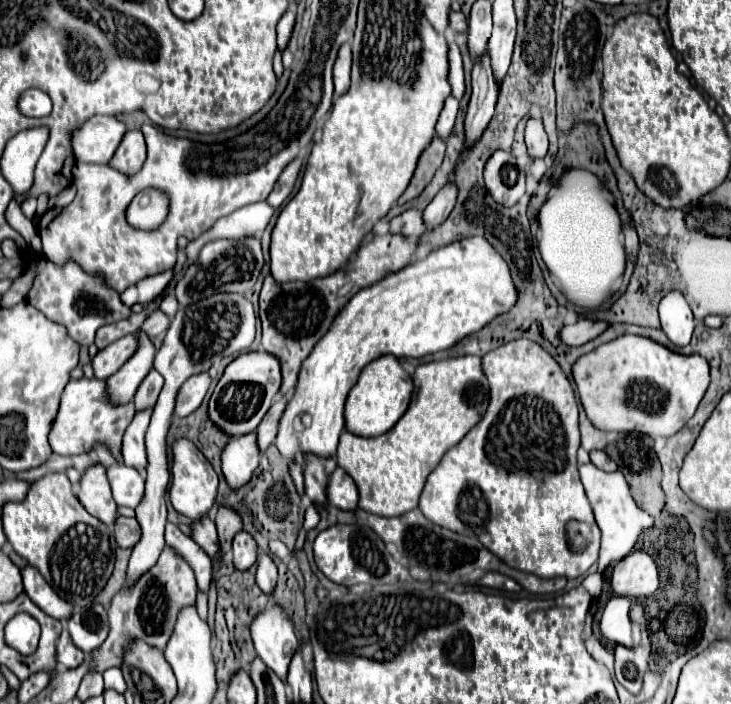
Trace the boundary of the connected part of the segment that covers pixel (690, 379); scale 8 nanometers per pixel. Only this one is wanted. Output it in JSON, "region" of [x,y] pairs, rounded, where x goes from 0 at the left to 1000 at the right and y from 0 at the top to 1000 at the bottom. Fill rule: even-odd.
{"region":[[[867,474],[845,477],[793,506],[782,520],[782,537],[804,597],[826,614],[878,614],[892,622],[922,619],[949,591],[971,545],[971,517],[958,503],[925,503],[911,491]]]}

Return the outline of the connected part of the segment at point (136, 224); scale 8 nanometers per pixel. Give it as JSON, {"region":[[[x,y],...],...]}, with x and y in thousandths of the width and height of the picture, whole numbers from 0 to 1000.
{"region":[[[197,267],[178,287],[178,293],[172,298],[172,313],[181,324],[205,330],[211,324],[219,324],[219,318],[227,313],[230,293],[233,293],[233,284],[230,284],[227,273],[211,270],[211,267]]]}

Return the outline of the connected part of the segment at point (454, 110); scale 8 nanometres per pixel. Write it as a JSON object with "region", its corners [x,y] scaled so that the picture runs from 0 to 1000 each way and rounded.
{"region":[[[613,139],[610,148],[607,148],[607,156],[602,162],[602,170],[596,176],[596,188],[599,188],[599,196],[610,199],[621,182],[621,173],[624,173],[624,165],[627,165],[627,142],[624,139]]]}

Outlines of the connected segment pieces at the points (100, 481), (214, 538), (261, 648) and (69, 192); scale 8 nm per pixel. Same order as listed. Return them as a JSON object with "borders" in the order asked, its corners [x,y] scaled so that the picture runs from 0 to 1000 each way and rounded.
{"borders":[[[[126,659],[112,670],[109,696],[104,699],[109,716],[120,730],[140,739],[145,747],[153,747],[159,739],[159,713],[150,699],[145,679],[145,662]]],[[[276,733],[274,739],[265,739],[260,744],[263,750],[263,767],[287,790],[293,793],[298,784],[298,756],[293,747],[293,739],[287,739],[285,733]]],[[[369,855],[347,875],[342,886],[342,903],[358,940],[375,952],[383,966],[391,966],[394,943],[408,920],[402,886],[391,866],[383,858]]],[[[96,264],[96,267],[90,267],[85,276],[79,276],[74,284],[68,281],[66,293],[68,293],[68,295],[88,295],[88,293],[93,293],[93,290],[101,284],[101,278],[104,278],[104,267]]]]}

